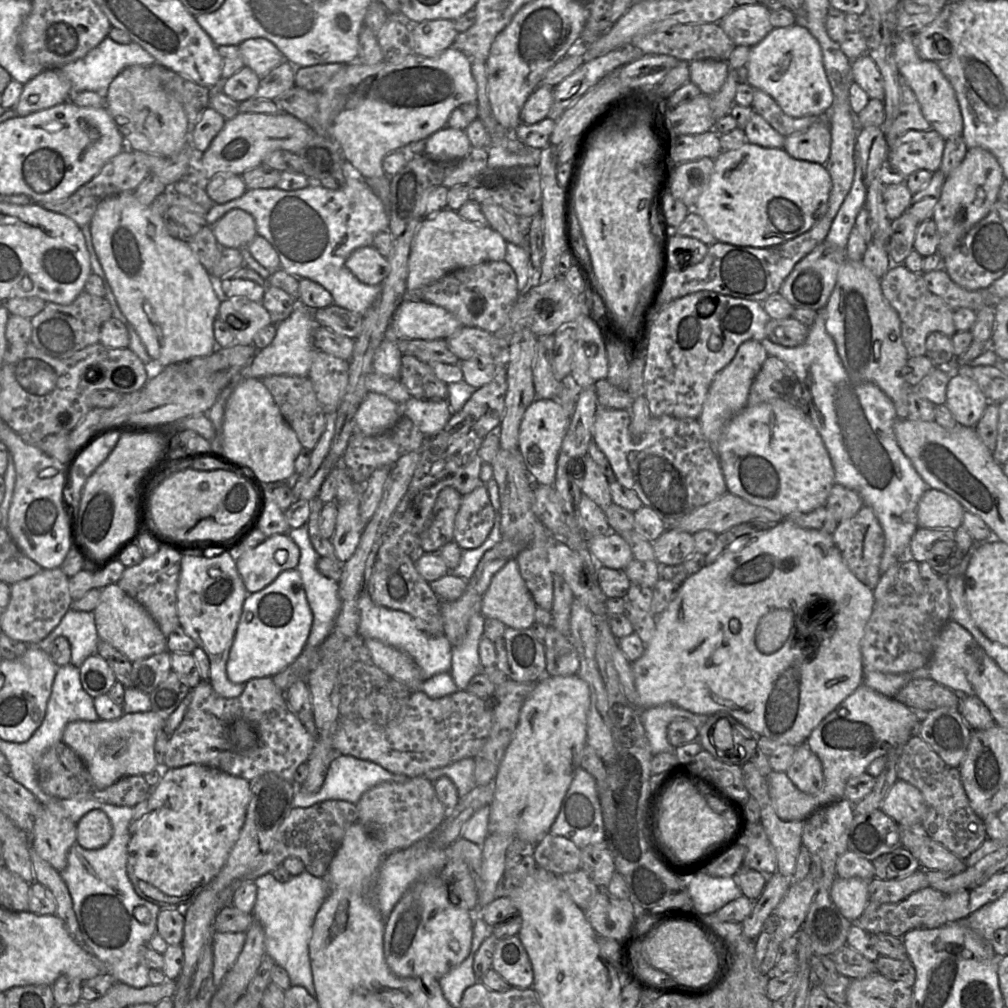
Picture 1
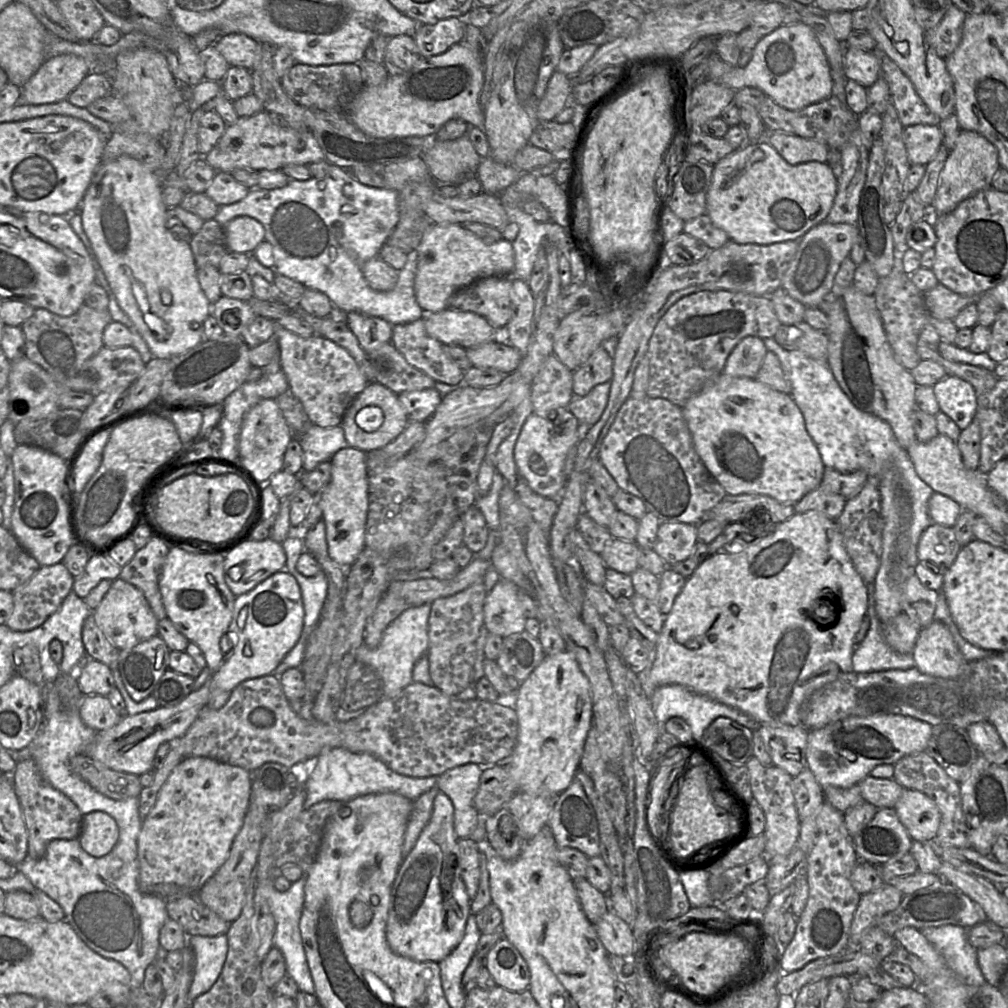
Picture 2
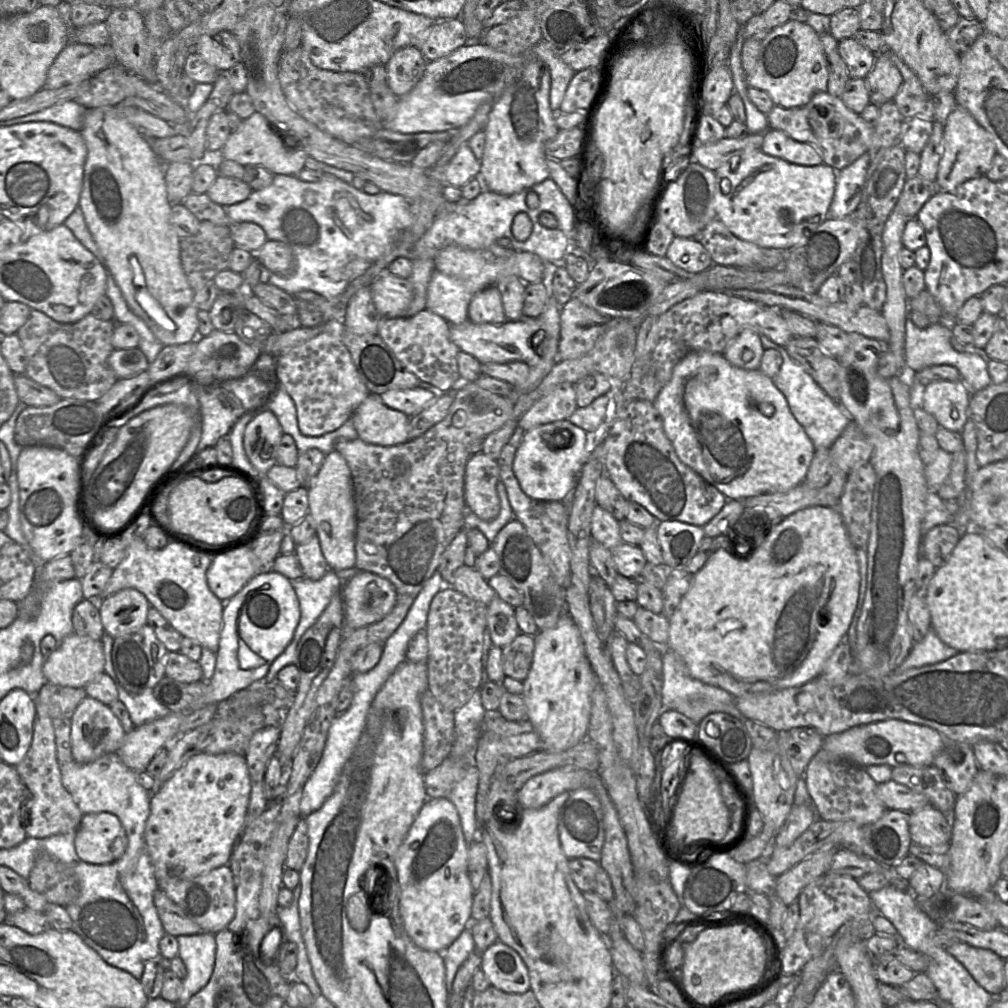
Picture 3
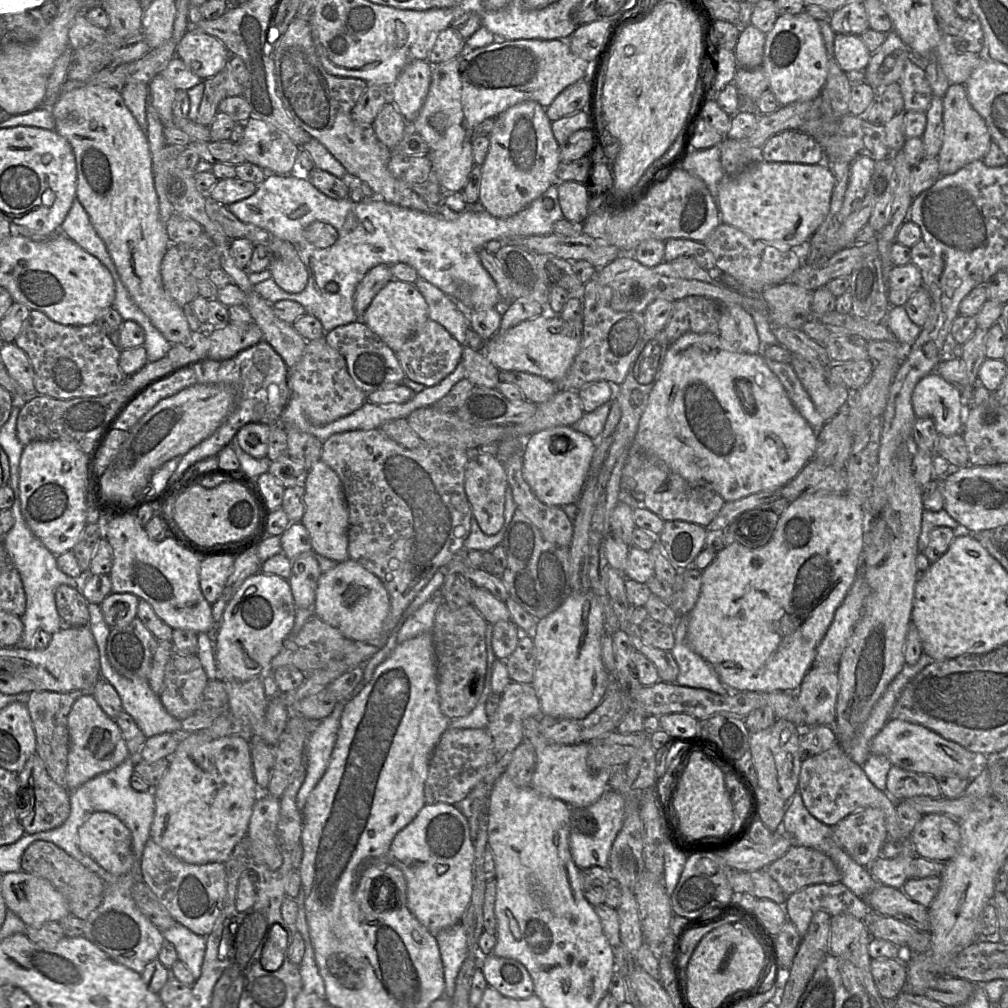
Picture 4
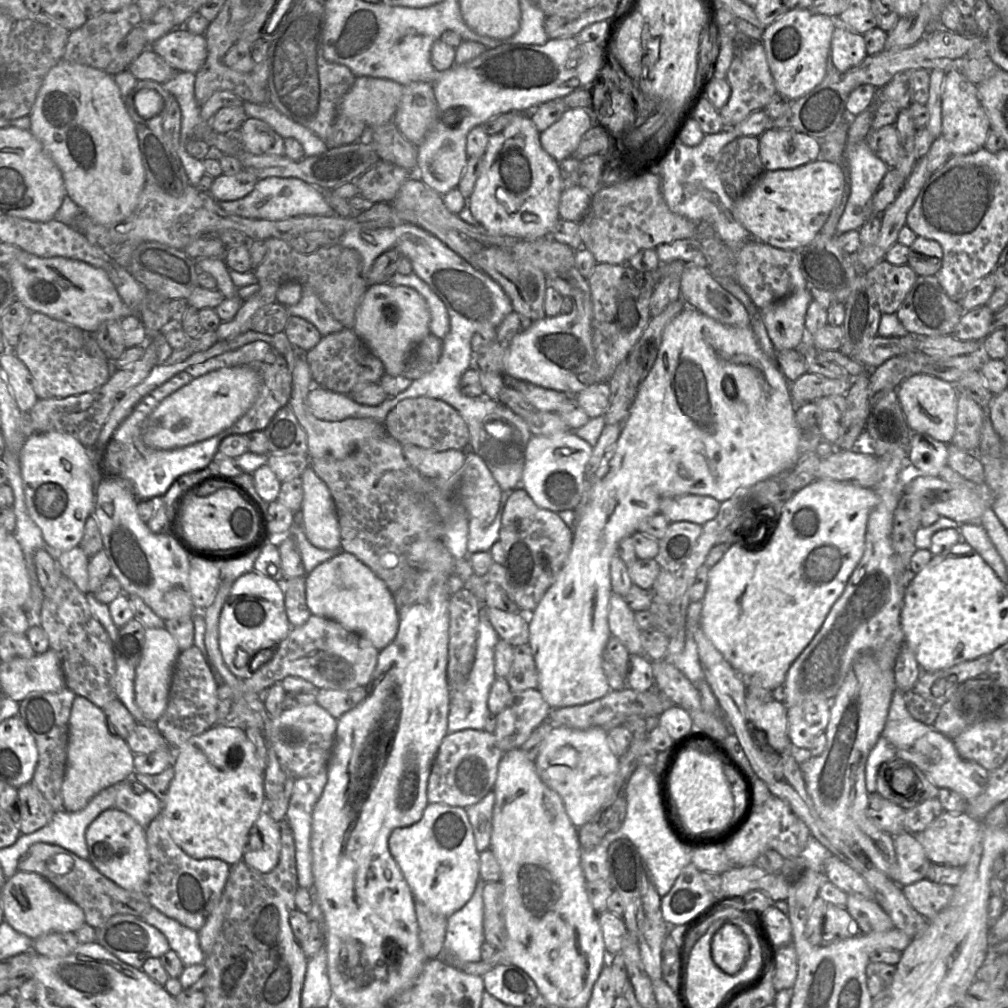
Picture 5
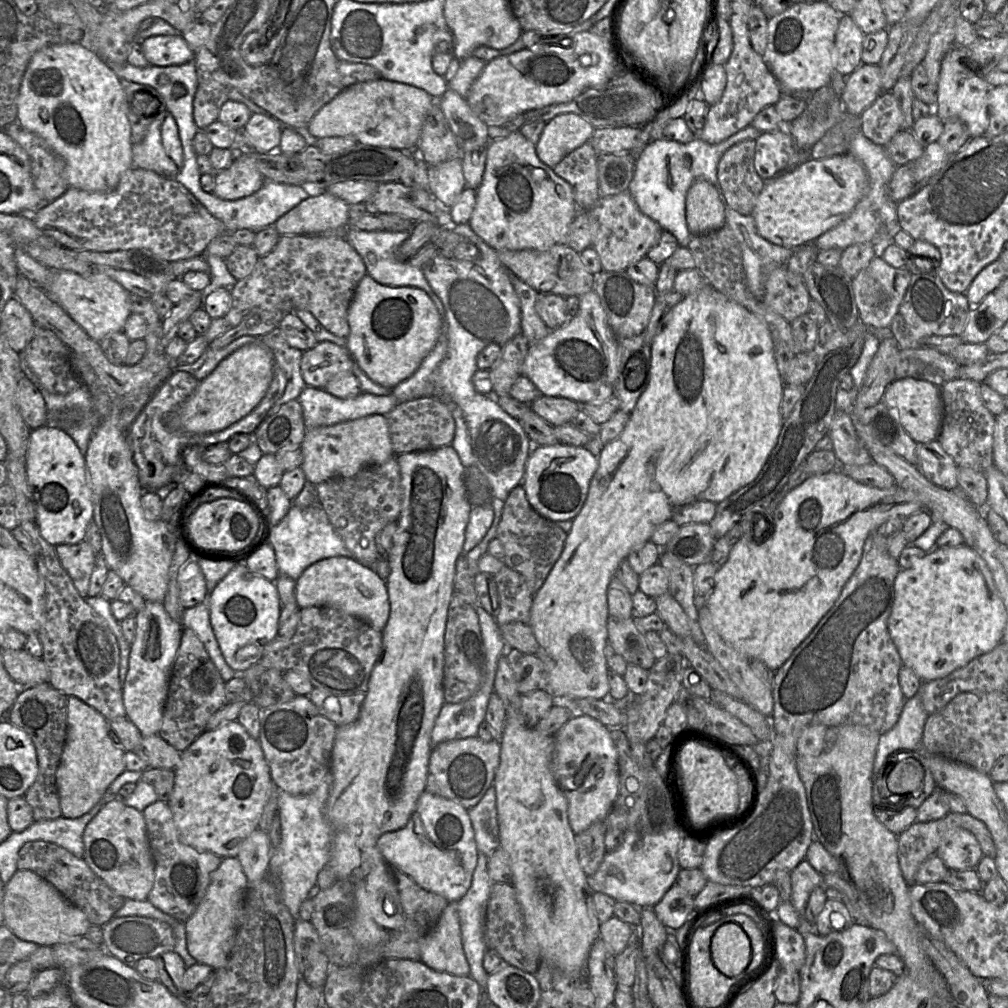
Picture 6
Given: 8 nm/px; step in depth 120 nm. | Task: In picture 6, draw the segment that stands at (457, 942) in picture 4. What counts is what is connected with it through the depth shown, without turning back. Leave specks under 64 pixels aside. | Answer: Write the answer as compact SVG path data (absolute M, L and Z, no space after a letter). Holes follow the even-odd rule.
M478 852L477 865L472 876L471 886L466 894L456 902L460 922L462 947L470 967L469 976L480 985L482 991L486 991L488 976L483 967L483 957L487 948L485 942L485 917L487 901L493 884L487 872L487 863L488 856L484 853Z

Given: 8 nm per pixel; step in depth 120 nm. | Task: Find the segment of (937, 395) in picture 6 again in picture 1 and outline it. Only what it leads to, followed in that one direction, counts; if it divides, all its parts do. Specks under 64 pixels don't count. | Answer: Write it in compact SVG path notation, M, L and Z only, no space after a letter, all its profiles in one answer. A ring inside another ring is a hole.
M952 373L946 389L945 404L958 424L975 427L989 400L974 380Z

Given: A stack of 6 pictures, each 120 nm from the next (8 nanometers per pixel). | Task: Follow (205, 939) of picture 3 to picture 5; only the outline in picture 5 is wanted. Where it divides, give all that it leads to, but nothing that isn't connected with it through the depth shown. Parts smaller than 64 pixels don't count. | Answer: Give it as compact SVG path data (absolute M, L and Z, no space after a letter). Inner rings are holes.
M154 907L142 913L140 918L166 937L170 949L178 955L185 967L204 963L206 955L200 947L196 931L165 916Z

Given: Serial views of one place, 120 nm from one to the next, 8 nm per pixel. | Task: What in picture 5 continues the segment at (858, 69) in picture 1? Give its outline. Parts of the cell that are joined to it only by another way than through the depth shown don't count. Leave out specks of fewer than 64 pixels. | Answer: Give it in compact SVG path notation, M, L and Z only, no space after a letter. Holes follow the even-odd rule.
M840 23L833 32L831 46L832 63L839 71L859 65L868 55L864 35Z

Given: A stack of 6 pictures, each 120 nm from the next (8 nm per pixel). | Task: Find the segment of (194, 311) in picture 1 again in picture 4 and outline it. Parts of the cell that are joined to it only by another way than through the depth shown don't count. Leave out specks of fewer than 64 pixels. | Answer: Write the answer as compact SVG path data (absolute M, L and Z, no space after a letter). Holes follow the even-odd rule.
M84 85L63 93L50 107L54 130L71 145L77 168L76 199L104 242L118 275L131 298L149 317L153 325L172 344L182 344L191 336L183 307L166 293L161 265L171 244L166 222L161 219L159 198L155 189L152 157L145 132L124 104L118 89L102 85Z

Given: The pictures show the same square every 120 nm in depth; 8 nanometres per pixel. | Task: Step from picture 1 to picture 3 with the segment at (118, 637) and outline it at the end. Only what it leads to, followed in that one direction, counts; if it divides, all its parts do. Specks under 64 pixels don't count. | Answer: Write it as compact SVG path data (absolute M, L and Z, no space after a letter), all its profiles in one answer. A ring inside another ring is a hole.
M134 588L123 589L98 600L104 631L113 638L132 633L146 625L150 607L147 598Z

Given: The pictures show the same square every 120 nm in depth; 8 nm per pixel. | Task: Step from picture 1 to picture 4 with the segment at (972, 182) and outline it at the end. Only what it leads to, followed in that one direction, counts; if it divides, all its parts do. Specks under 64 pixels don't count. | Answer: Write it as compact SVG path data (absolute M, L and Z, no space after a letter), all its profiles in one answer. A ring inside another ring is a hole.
M951 84L943 97L943 144L939 152L939 168L942 175L953 174L965 165L983 160L992 138L988 127L969 102L965 84Z

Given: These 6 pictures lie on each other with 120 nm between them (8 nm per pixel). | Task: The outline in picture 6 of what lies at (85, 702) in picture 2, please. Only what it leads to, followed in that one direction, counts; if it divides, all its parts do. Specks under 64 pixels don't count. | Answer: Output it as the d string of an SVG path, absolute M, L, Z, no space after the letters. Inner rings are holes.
M68 697L67 737L56 772L63 817L78 818L88 813L101 800L109 785L125 771L124 753L111 735L108 721L79 698Z

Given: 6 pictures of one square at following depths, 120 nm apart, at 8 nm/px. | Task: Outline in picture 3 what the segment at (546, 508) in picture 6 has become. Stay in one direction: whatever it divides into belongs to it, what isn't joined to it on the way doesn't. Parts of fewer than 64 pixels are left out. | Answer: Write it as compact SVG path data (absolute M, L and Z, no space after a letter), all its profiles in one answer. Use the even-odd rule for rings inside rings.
M564 419L564 420L559 420L555 422L546 423L546 424L541 424L524 432L521 444L517 449L517 452L513 461L513 471L522 490L524 491L525 494L527 494L531 498L536 500L542 500L542 501L562 502L570 494L570 492L574 490L576 483L578 481L579 475L581 473L582 467L586 463L588 457L589 457L589 433L587 433L582 428L572 424L569 421L569 419Z

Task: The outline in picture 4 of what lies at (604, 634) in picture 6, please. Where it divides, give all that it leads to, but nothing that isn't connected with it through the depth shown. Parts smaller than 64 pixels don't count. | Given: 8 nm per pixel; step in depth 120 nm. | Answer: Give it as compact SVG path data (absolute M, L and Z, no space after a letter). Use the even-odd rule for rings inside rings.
M691 332L682 335L675 342L669 345L665 354L664 363L662 365L659 378L650 392L647 406L639 420L637 432L634 438L634 443L639 445L646 455L648 455L649 457L664 461L673 472L682 476L689 483L713 490L714 492L719 494L725 500L725 502L737 501L747 496L759 493L759 492L763 492L763 491L781 489L783 486L785 486L791 480L793 480L801 472L801 470L806 466L807 463L809 463L811 460L814 459L816 449L817 449L817 441L818 441L818 431L816 431L795 408L784 386L782 385L781 381L770 370L764 358L761 356L761 354L748 354L748 353L739 353L739 352L733 351L723 343L723 339L720 337L719 334L714 334L714 333L698 334L698 333L691 333ZM590 589L571 593L558 609L536 621L530 633L534 645L534 674L531 685L539 699L542 715L583 719L602 701L609 683L609 673L603 664L600 646L603 624L602 606Z

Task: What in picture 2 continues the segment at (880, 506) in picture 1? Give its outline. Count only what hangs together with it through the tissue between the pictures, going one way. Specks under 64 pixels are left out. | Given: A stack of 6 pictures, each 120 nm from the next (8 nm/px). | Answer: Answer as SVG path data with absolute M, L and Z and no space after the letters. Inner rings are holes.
M764 338L763 342L768 351L778 356L783 372L792 386L790 395L801 410L807 432L826 467L841 473L863 470L872 479L881 473L886 462L894 464L912 503L908 565L915 567L919 562L917 544L924 530L932 523L928 502L934 490L917 475L907 450L898 443L889 423L859 410L841 389L827 362L815 360L798 351L786 350L773 338Z

